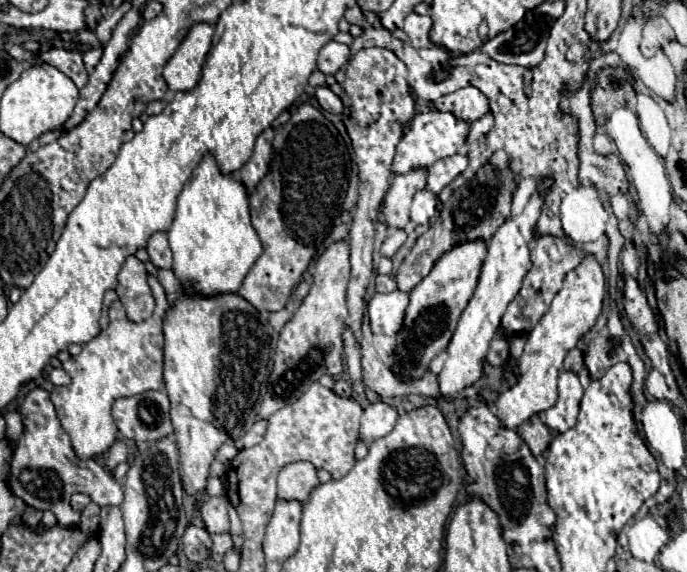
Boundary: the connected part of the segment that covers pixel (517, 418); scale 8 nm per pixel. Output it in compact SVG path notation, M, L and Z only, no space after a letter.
M587 254L583 262L565 276L563 288L553 298L551 308L539 320L539 324L529 332L523 356L519 358L517 364L519 378L497 400L497 418L501 420L501 426L517 428L533 414L539 414L557 402L557 376L559 370L563 368L563 360L567 352L577 346L579 338L595 326L597 316L603 310L603 296L605 296L603 270L599 268L595 256Z

